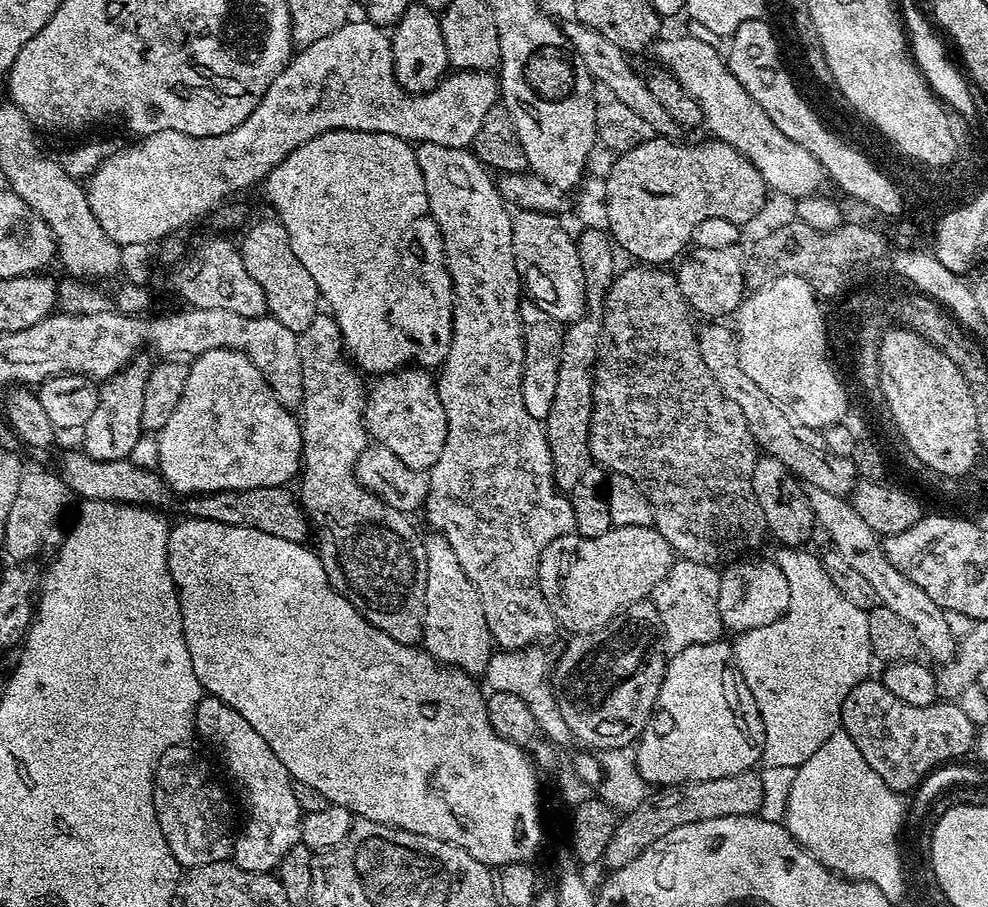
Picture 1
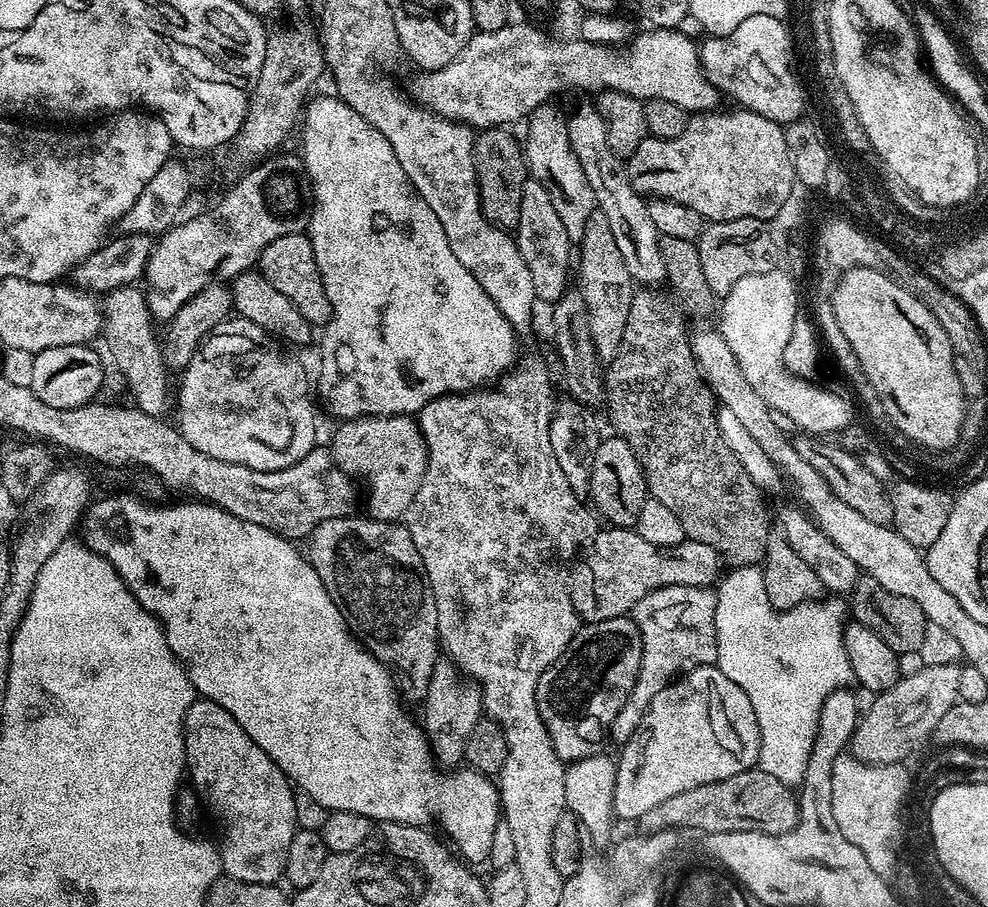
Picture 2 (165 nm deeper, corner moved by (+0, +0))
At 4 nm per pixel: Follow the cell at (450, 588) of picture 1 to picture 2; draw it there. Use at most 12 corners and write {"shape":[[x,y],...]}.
{"shape":[[437,663],[422,727],[444,766],[464,760],[483,693]]}

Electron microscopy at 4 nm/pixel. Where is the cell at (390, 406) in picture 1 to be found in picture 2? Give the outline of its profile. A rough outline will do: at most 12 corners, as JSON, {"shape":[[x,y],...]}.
{"shape":[[406,416],[337,423],[331,463],[373,520],[407,513],[428,447]]}

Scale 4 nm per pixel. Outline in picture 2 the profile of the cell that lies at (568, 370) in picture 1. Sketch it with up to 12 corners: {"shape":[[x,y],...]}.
{"shape":[[590,214],[578,291],[596,355],[622,346],[634,281],[610,221]]}

